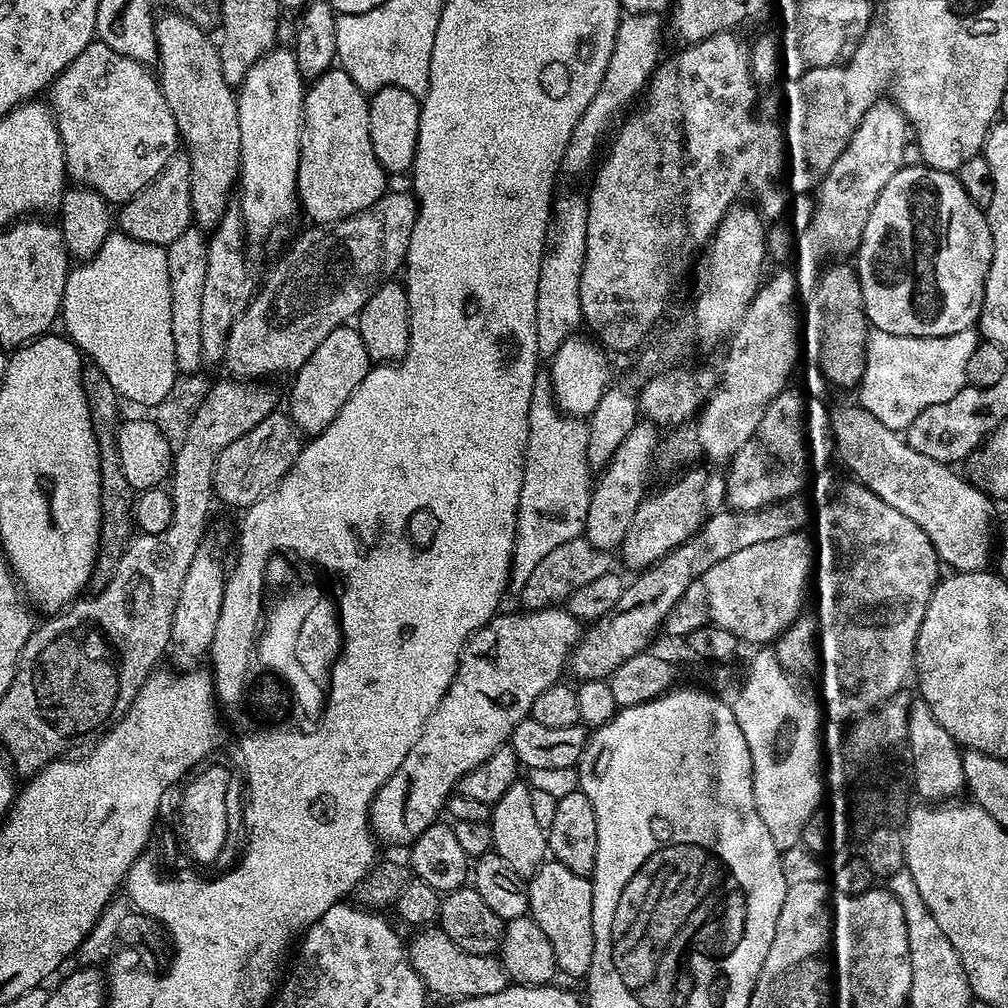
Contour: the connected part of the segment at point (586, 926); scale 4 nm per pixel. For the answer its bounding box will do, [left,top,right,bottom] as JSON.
[527,858,594,977]

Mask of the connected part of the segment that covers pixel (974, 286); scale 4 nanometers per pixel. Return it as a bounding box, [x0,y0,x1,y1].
[854,162,992,336]

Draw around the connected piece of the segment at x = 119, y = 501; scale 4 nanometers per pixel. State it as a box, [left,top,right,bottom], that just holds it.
[80,363,134,593]

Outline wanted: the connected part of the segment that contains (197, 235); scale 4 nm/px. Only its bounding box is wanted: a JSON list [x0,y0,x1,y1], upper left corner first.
[167,226,208,374]

